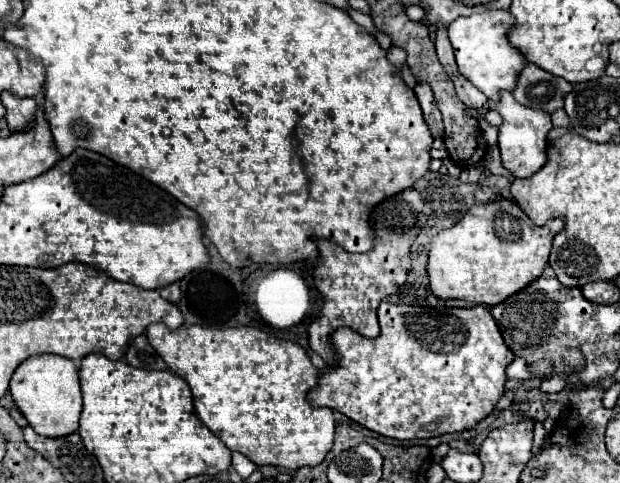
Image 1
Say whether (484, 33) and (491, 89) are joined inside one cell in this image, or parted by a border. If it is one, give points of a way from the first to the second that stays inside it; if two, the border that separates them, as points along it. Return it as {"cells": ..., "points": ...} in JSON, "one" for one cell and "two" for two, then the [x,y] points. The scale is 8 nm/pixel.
{"cells":"one","points":[[493,66]]}

